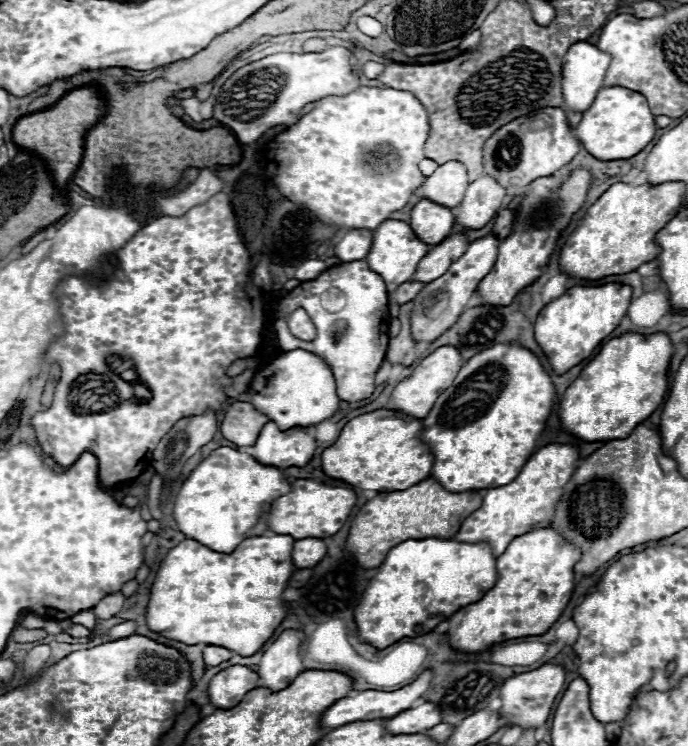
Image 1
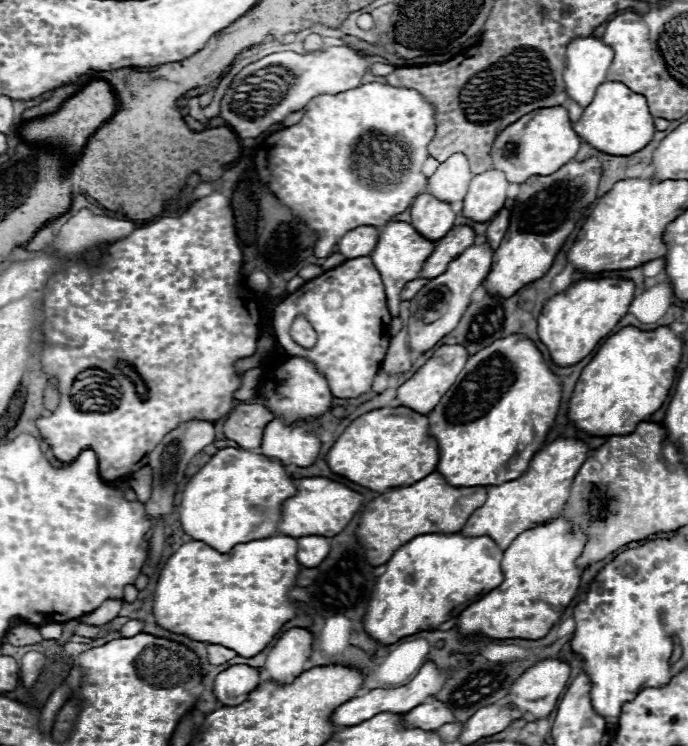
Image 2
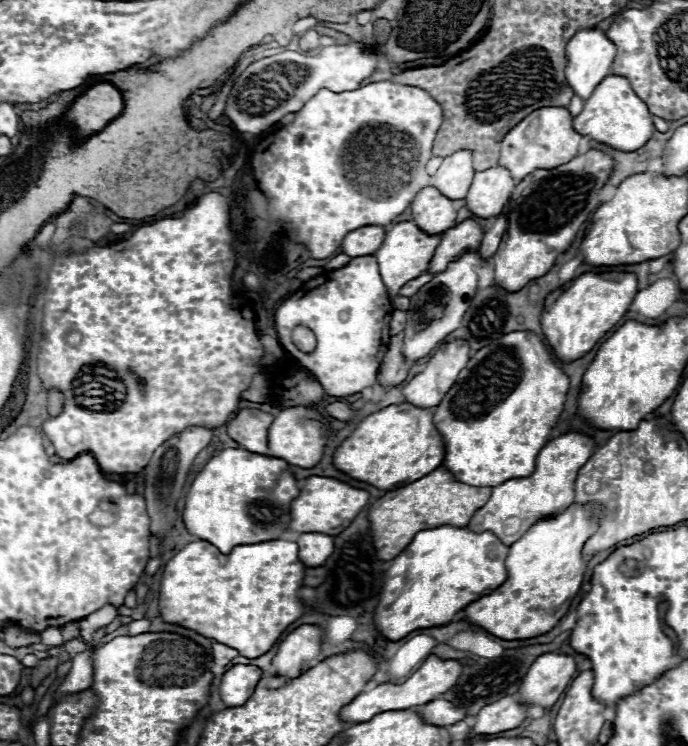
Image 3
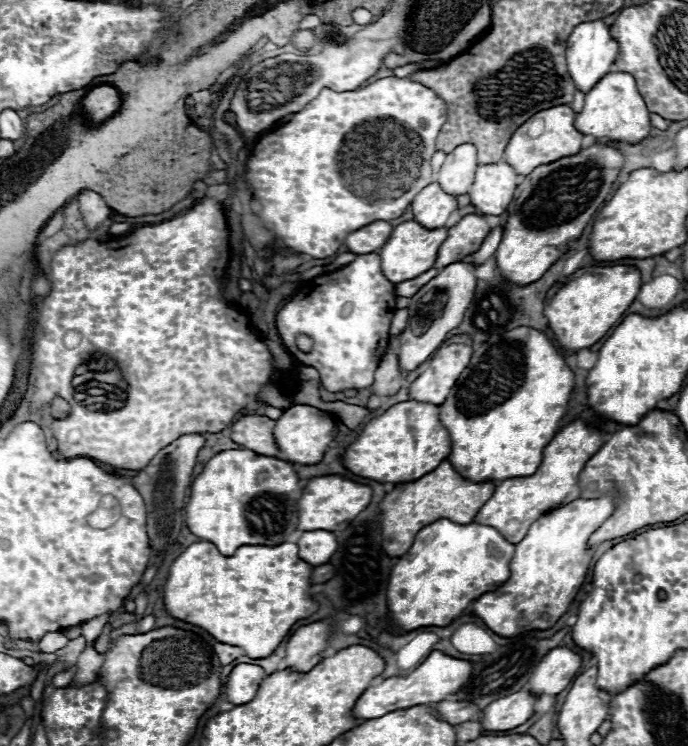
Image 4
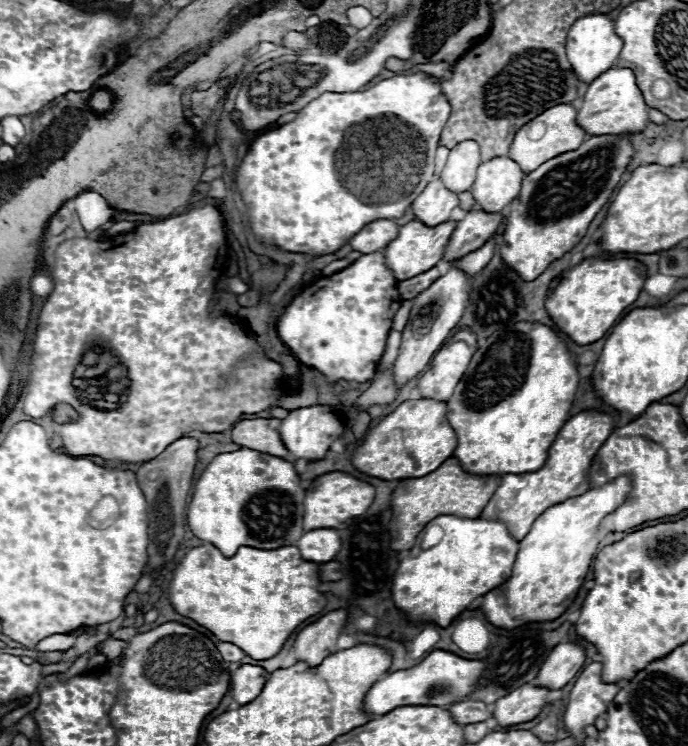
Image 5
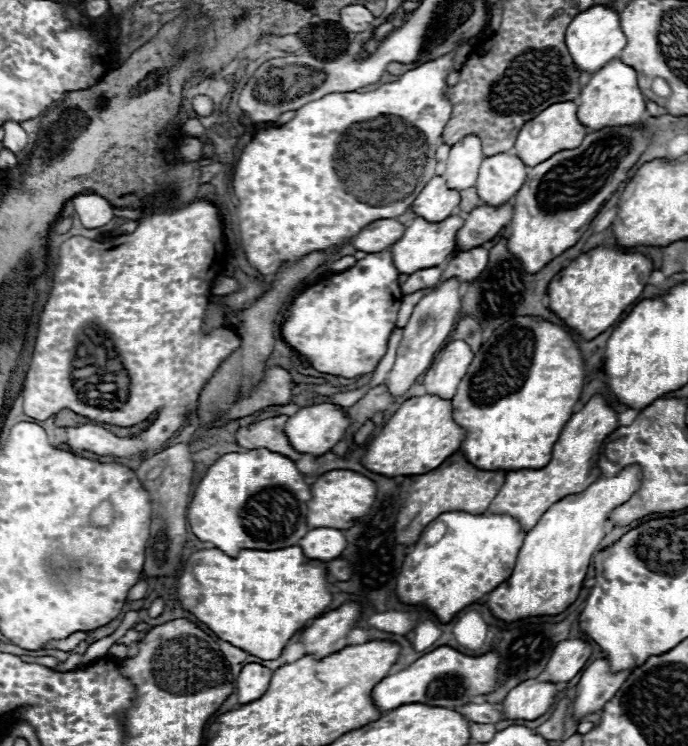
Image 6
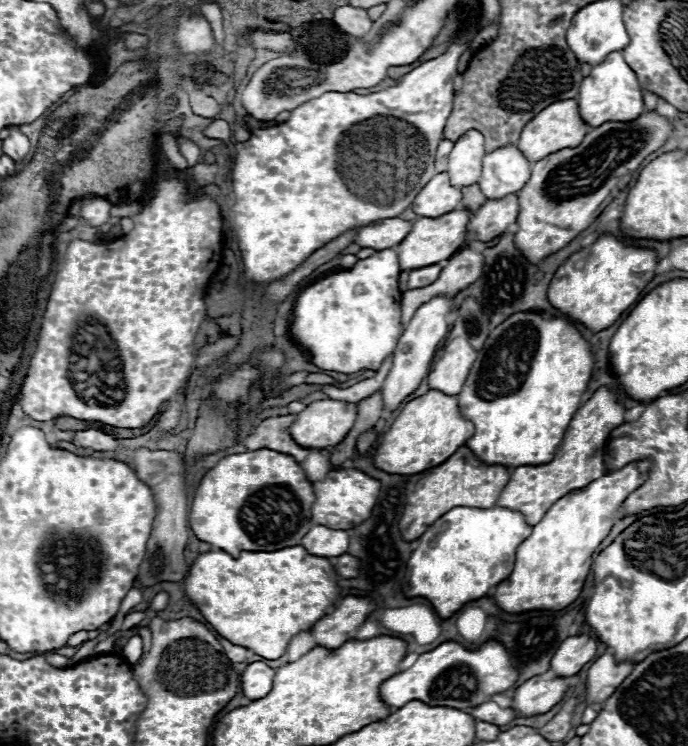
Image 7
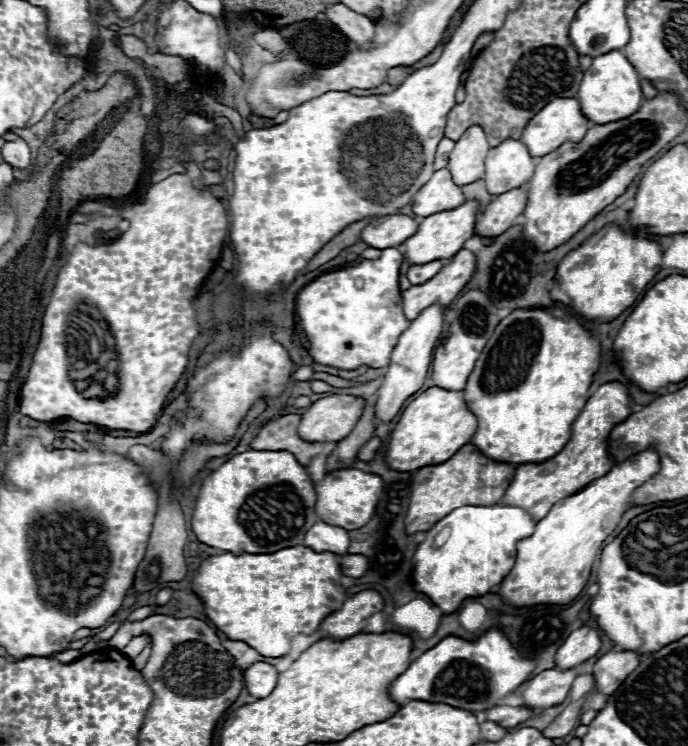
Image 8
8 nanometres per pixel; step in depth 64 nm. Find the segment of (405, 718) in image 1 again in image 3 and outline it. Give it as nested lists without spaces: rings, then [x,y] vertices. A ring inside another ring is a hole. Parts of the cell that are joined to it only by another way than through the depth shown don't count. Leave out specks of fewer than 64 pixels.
[[[436,698],[428,704],[424,704],[422,708],[418,708],[418,716],[424,722],[430,722],[432,726],[448,726],[448,724],[454,724],[454,722],[460,722],[462,718],[466,718],[464,710],[454,708],[448,700],[442,700],[442,698]]]

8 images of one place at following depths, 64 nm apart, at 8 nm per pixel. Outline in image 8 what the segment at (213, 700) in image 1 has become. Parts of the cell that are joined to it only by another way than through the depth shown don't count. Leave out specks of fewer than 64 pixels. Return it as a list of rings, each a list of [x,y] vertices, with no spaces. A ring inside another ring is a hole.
[[[256,662],[244,672],[246,690],[250,692],[250,696],[256,698],[266,698],[274,690],[276,680],[278,680],[278,670],[266,662]]]

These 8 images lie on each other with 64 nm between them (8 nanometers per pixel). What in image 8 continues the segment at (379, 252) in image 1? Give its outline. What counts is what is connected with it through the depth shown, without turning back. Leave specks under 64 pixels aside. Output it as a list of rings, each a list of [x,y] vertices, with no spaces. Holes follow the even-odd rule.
[[[464,202],[462,206],[458,206],[454,210],[446,210],[446,212],[440,212],[440,214],[426,216],[420,222],[416,234],[410,236],[400,246],[406,262],[410,266],[414,266],[414,264],[422,264],[422,262],[434,262],[434,260],[442,260],[442,258],[452,258],[458,250],[462,250],[464,242],[474,236],[476,218],[478,218],[478,202]]]

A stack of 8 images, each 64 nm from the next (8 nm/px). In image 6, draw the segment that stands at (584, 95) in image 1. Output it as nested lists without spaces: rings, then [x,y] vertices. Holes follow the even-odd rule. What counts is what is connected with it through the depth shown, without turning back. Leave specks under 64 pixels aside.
[[[592,6],[578,14],[566,30],[566,46],[580,72],[598,72],[602,66],[606,66],[606,62],[618,58],[626,46],[626,36],[620,30],[618,14],[612,10],[612,6]]]

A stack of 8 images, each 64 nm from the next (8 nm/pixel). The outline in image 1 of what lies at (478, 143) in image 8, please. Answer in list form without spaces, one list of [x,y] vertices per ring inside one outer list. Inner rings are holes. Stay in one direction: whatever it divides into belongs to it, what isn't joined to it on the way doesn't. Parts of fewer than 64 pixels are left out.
[[[446,162],[438,166],[438,170],[426,178],[420,186],[422,198],[430,198],[430,202],[438,202],[440,206],[456,208],[466,192],[468,176],[466,168],[460,162]]]

